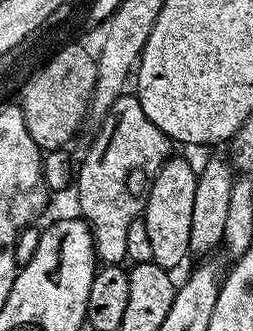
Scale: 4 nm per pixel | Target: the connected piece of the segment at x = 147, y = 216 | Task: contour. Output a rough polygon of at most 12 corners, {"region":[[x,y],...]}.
{"region":[[170,156],[143,218],[153,262],[190,256],[198,170]]}

